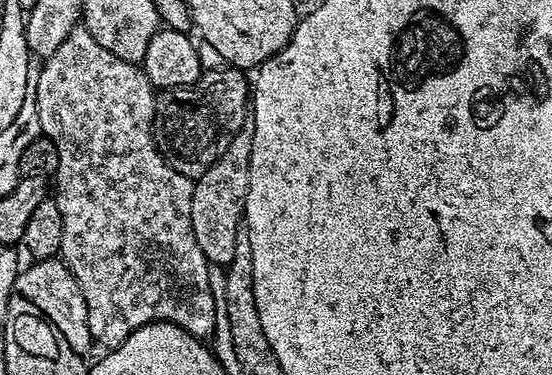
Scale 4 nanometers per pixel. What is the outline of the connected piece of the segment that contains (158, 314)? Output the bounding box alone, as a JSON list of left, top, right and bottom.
[37,26,214,350]

